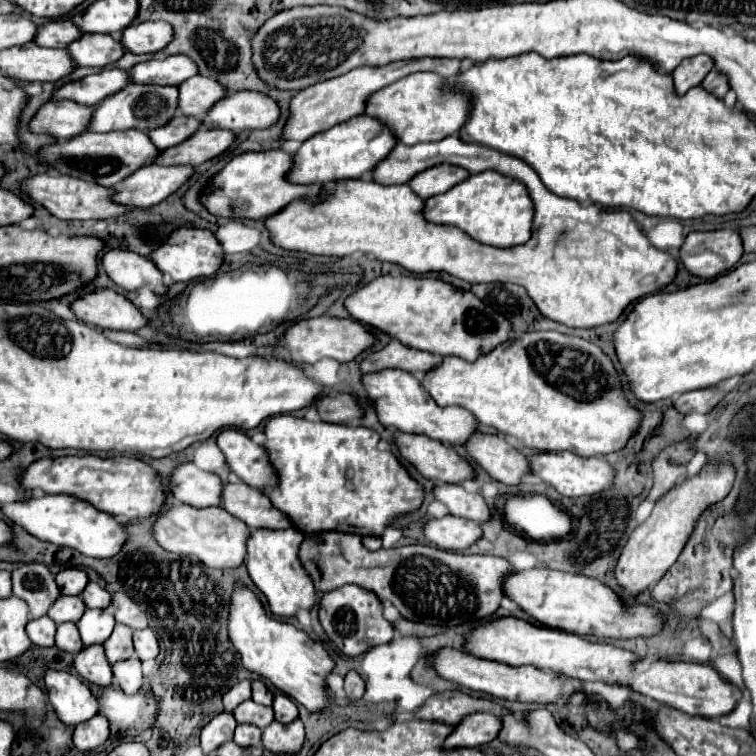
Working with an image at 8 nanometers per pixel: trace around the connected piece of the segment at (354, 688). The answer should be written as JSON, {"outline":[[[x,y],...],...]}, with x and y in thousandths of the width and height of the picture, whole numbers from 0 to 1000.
{"outline":[[[463,888],[458,893],[458,901],[455,901],[455,914],[458,914],[463,927],[476,925],[481,919],[481,898],[471,888]]]}

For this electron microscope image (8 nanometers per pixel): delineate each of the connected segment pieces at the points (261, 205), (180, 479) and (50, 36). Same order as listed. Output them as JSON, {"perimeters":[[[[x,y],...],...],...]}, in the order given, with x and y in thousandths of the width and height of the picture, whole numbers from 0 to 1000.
{"perimeters":[[[[373,197],[357,200],[331,200],[317,202],[304,210],[283,234],[280,245],[272,255],[265,258],[265,269],[283,287],[299,290],[349,290],[357,282],[368,282],[368,276],[378,274],[389,263],[415,266],[423,255],[421,245],[384,245],[376,231],[384,224],[384,202]]],[[[241,612],[230,618],[222,628],[222,642],[228,655],[257,671],[278,671],[291,668],[294,639],[288,628],[262,620],[257,612]]],[[[90,25],[87,28],[63,28],[50,36],[45,46],[45,57],[53,62],[85,65],[93,54],[103,52],[106,46],[108,41],[101,33],[95,33]]]]}

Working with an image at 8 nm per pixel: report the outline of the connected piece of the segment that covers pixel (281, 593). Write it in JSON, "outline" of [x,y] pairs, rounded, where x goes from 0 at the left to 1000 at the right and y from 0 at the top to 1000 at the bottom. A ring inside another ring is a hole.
{"outline":[[[389,697],[336,700],[328,713],[331,716],[325,716],[325,750],[336,774],[352,787],[357,808],[362,813],[384,816],[392,811],[392,806],[410,806],[415,800],[415,774],[394,739],[394,721],[402,716],[402,708]]]}

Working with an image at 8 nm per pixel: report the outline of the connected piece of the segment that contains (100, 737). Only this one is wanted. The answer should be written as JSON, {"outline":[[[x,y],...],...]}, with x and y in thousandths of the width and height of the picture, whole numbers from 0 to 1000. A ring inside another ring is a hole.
{"outline":[[[124,946],[119,954],[111,954],[108,959],[98,962],[98,985],[106,993],[119,993],[135,985],[146,972],[143,951],[135,946]]]}

